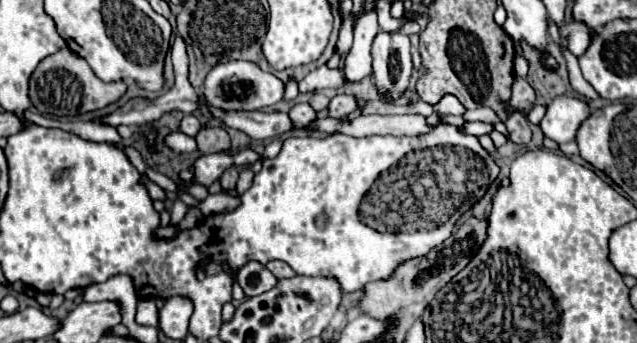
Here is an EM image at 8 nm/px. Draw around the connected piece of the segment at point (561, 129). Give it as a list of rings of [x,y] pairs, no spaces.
[[[557,96],[549,106],[547,114],[541,120],[541,130],[547,138],[555,142],[571,142],[575,140],[575,132],[579,124],[589,116],[589,108],[579,98]]]

